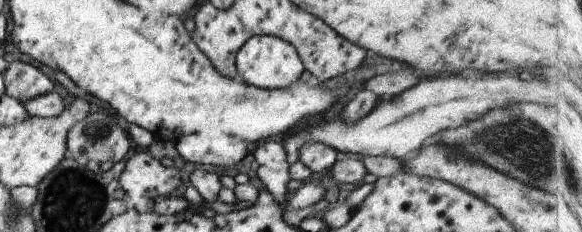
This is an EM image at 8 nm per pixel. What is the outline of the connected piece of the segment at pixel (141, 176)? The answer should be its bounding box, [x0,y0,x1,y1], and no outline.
[120,152,182,202]

